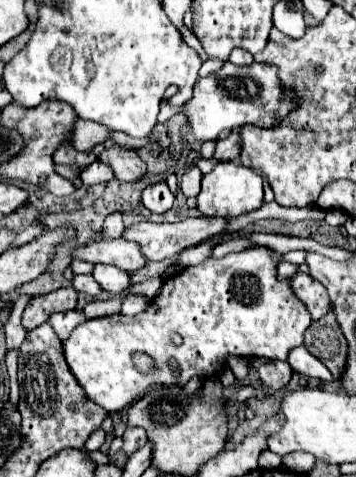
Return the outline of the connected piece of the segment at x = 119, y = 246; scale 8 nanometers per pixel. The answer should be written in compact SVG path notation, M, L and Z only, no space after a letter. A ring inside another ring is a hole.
M111 239L111 241L91 241L87 245L81 245L73 249L73 257L89 263L105 263L105 265L115 265L123 271L139 271L145 267L147 257L143 257L141 249L137 243L127 241L127 239Z

